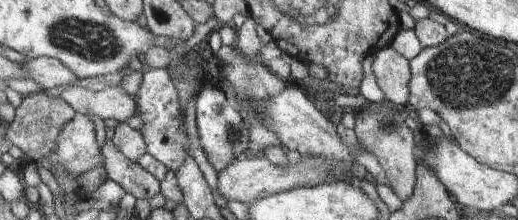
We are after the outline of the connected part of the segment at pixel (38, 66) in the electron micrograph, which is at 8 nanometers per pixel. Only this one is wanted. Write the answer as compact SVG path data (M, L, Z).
M51 57L28 58L20 65L27 73L27 77L39 83L43 90L63 85L73 86L80 82L80 78L73 69Z

